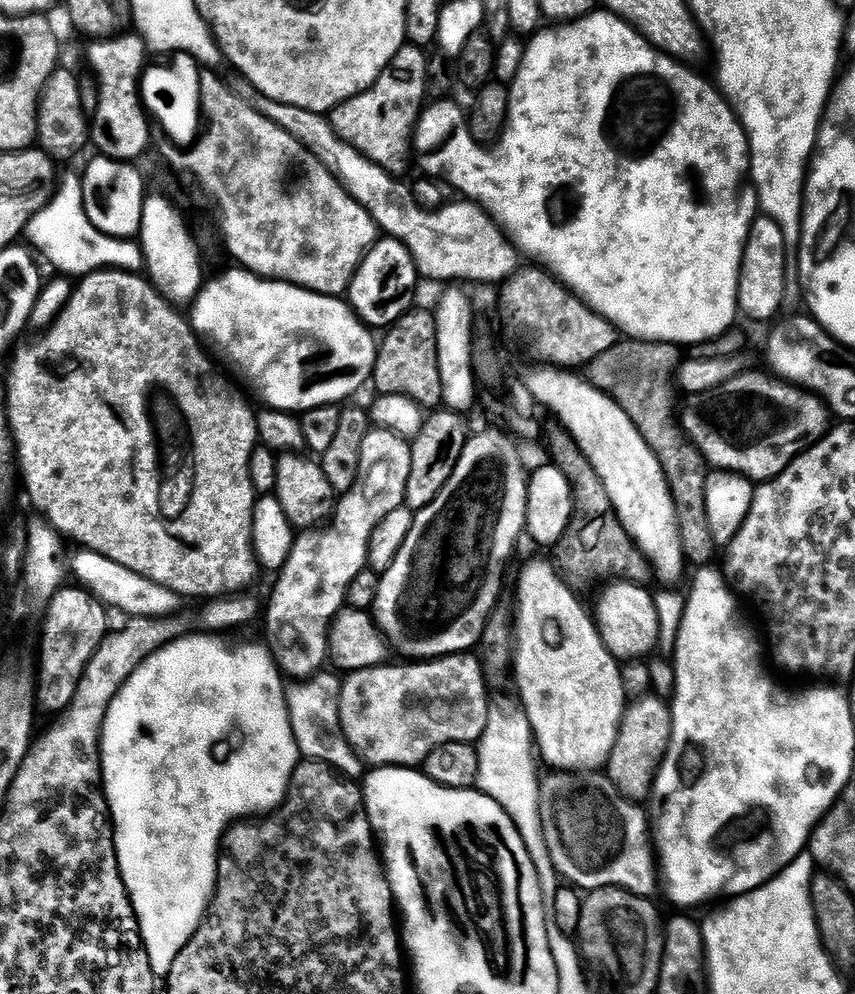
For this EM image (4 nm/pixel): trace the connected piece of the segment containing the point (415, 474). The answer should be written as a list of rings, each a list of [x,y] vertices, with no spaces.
[[[436,410],[425,419],[422,430],[416,439],[411,441],[410,479],[406,481],[406,494],[404,502],[413,513],[420,512],[450,482],[450,474],[454,474],[454,466],[458,466],[458,458],[462,458],[462,450],[466,446],[470,435],[468,424],[459,411]]]

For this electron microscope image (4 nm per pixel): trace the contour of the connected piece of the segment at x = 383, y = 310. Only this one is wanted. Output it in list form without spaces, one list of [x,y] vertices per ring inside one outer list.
[[[380,238],[364,255],[346,293],[352,311],[373,330],[384,330],[413,311],[418,275],[414,258],[401,241]]]

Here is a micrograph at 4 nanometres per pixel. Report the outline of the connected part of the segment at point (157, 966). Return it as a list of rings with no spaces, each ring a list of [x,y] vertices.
[[[193,634],[190,636],[184,636],[182,639],[176,640],[172,644],[168,644],[165,648],[160,648],[150,658],[146,658],[140,663],[138,670],[134,670],[134,672],[130,674],[128,680],[125,681],[122,687],[120,687],[115,698],[110,702],[108,713],[104,718],[104,726],[100,731],[100,775],[102,777],[102,791],[104,793],[104,798],[107,801],[110,823],[114,829],[116,862],[117,866],[120,868],[120,878],[124,883],[124,889],[128,892],[128,898],[132,903],[132,909],[136,915],[136,927],[138,929],[138,935],[142,941],[143,955],[150,958],[150,970],[157,976],[157,978],[166,978],[170,974],[170,966],[174,966],[174,958],[178,958],[178,954],[184,949],[186,942],[188,942],[192,935],[196,933],[198,926],[204,920],[204,914],[208,910],[208,904],[212,900],[212,895],[216,893],[216,862],[224,833],[228,831],[233,822],[239,821],[241,818],[252,818],[257,814],[268,814],[279,808],[288,795],[288,784],[292,781],[292,775],[294,774],[296,765],[301,763],[302,760],[300,747],[294,738],[294,730],[290,726],[286,684],[283,684],[285,681],[282,679],[282,673],[280,669],[276,667],[276,662],[273,660],[271,652],[268,651],[267,643],[260,642],[260,644],[228,645],[224,640],[227,639],[221,638],[216,634]]]

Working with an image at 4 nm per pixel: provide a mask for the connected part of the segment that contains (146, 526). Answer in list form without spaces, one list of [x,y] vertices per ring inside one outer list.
[[[110,267],[89,272],[81,280],[84,281],[73,287],[72,296],[55,320],[39,333],[36,341],[26,341],[13,354],[12,365],[8,368],[8,429],[14,445],[14,460],[20,463],[20,476],[24,479],[29,502],[61,537],[68,539],[69,536],[81,549],[105,555],[142,578],[169,588],[181,598],[211,598],[241,591],[258,569],[252,542],[252,509],[256,506],[258,493],[250,476],[252,452],[258,447],[257,413],[252,412],[247,398],[212,365],[213,357],[204,353],[205,345],[193,332],[185,313],[183,316],[176,309],[179,307],[167,300],[155,284],[143,275]]]

